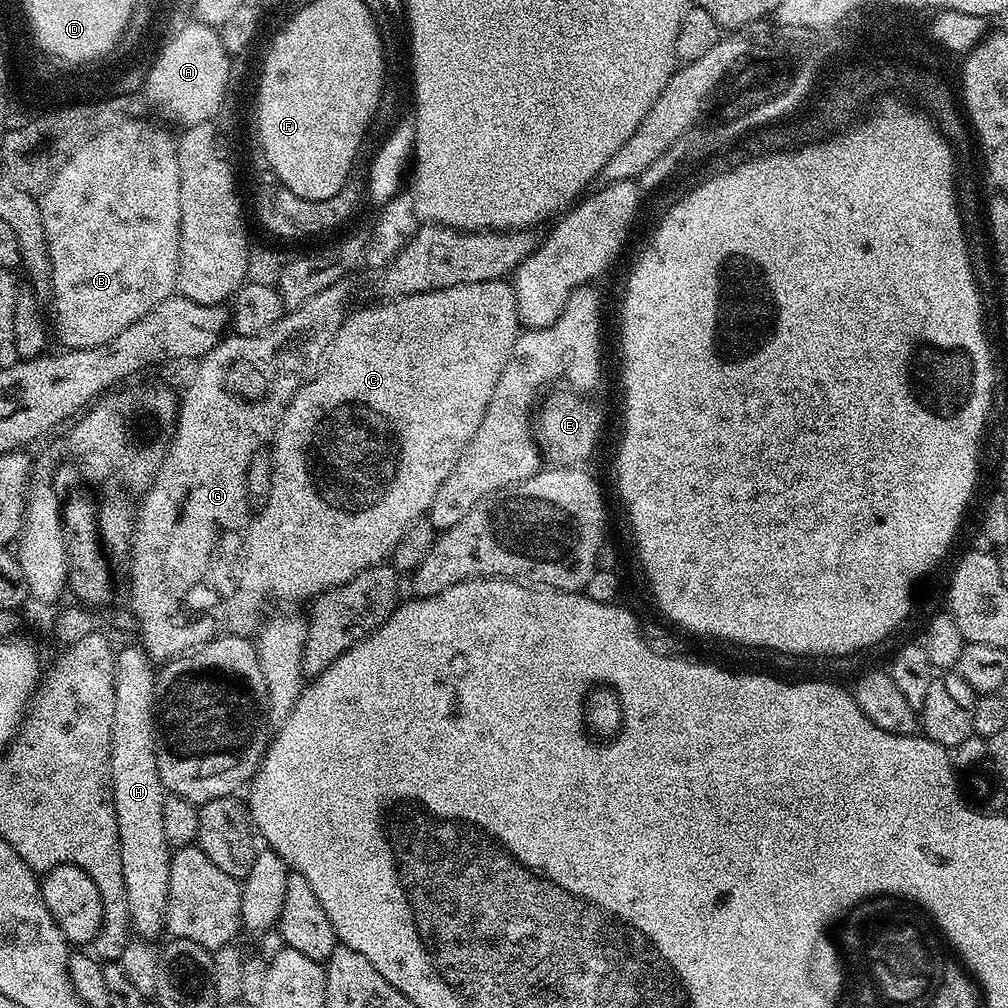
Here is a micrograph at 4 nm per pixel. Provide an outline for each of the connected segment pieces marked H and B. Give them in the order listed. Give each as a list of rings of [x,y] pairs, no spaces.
[[[139,646],[124,648],[115,653],[114,667],[114,726],[110,746],[112,793],[118,818],[118,838],[122,850],[122,875],[126,878],[126,898],[130,898],[130,918],[137,937],[155,941],[159,932],[165,931],[164,911],[168,909],[168,879],[172,852],[162,830],[162,802],[166,795],[164,783],[158,774],[156,757],[156,678],[154,662]]]
[[[129,118],[120,124],[115,124],[99,132],[84,143],[64,165],[56,171],[55,176],[48,181],[48,187],[43,189],[39,197],[42,210],[42,226],[46,230],[46,246],[50,246],[50,270],[52,271],[52,299],[56,304],[56,320],[54,316],[54,332],[60,335],[65,349],[93,348],[102,346],[122,330],[130,330],[138,318],[150,314],[154,306],[162,303],[167,296],[177,291],[180,278],[180,175],[178,174],[177,137],[171,136],[164,128],[151,124],[148,120]]]

